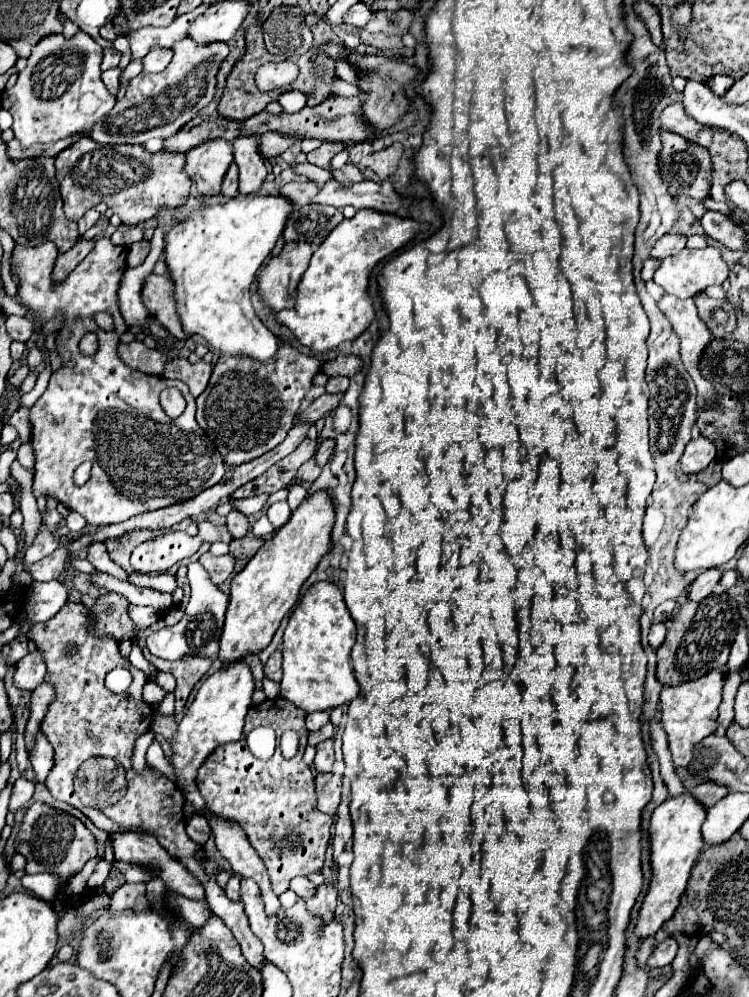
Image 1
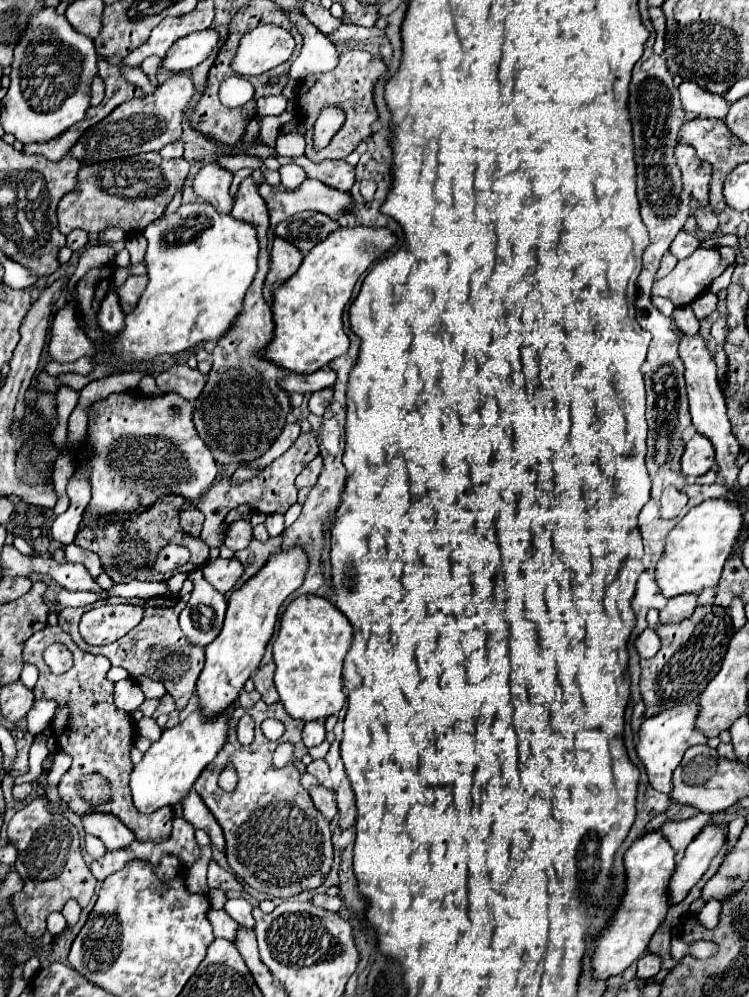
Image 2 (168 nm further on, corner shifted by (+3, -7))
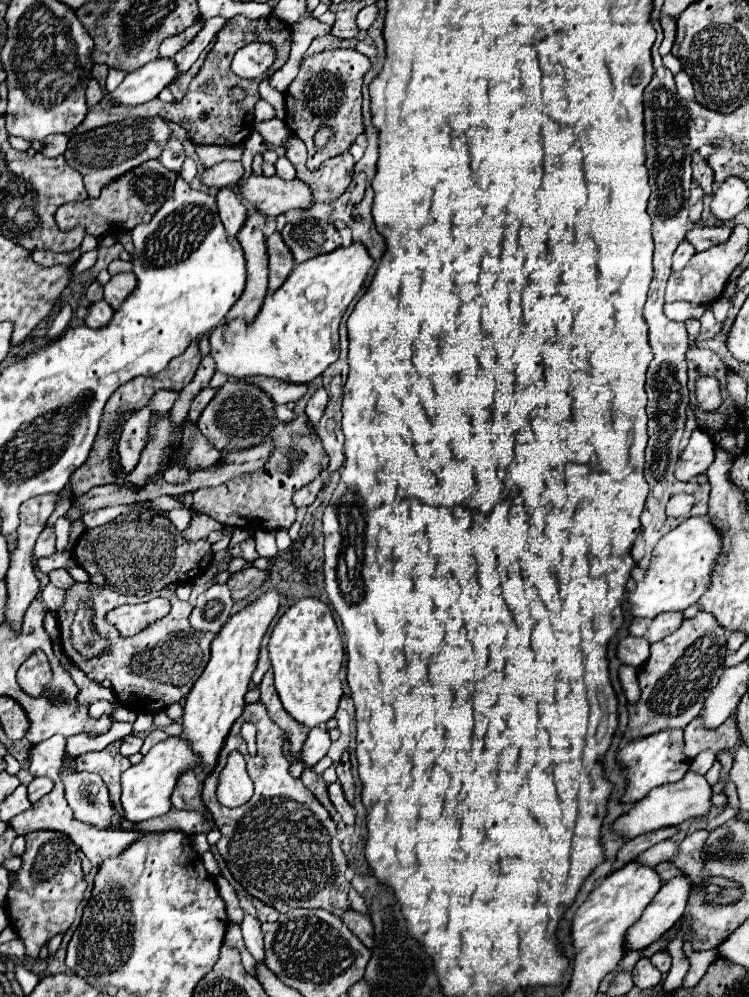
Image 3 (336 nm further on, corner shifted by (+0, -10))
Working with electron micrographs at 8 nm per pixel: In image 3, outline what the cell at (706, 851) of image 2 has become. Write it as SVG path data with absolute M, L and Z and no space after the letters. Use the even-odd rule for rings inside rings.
M685 872L665 882L655 900L647 906L647 912L643 912L643 920L639 920L639 924L635 924L635 928L631 928L631 932L627 934L627 944L631 944L629 950L647 948L669 928L673 928L685 912L689 894L691 880Z

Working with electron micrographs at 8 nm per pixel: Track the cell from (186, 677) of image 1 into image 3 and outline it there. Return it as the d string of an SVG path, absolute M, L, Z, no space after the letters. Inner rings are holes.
M75 584L71 590L67 590L67 602L57 612L61 644L73 664L77 664L95 682L103 682L105 678L109 678L113 682L117 700L123 706L133 708L135 712L159 712L161 708L181 702L191 692L193 684L209 662L209 644L213 640L213 634L197 632L191 628L189 614L193 606L189 602L181 602L173 592L167 592L167 596L171 596L171 612L143 632L135 634L133 638L121 638L115 628L111 628L111 624L107 624L107 620L103 618L103 626L95 626L95 632L109 640L109 652L97 658L83 658L71 644L71 624L77 606L83 602L85 596L95 592L97 588L93 584Z

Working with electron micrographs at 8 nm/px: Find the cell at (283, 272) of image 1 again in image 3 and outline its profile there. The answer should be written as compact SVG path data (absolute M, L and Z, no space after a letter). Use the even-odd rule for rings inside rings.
M277 232L267 238L267 250L269 250L269 292L275 292L293 272L295 260L291 250L281 240L281 234Z

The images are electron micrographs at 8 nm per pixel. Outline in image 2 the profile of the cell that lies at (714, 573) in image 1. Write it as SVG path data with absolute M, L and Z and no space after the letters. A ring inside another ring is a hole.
M680 595L666 603L666 607L660 611L660 623L676 623L682 619L688 619L690 613L696 609L696 595Z

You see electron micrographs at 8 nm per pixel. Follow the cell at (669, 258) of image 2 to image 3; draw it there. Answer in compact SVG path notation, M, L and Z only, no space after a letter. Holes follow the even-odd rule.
M685 240L677 246L677 250L675 250L675 254L673 254L673 266L671 266L671 270L673 272L679 272L679 270L683 270L685 268L685 264L689 262L689 258L693 256L693 248L691 248L691 244L687 244Z

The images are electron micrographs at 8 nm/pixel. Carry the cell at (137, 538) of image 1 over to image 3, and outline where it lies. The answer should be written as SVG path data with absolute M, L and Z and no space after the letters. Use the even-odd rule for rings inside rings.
M131 512L121 514L103 526L85 530L75 544L73 556L79 566L89 572L91 582L119 594L145 596L163 590L169 582L185 584L201 576L213 560L213 550L207 540L183 540L181 532L163 516Z

